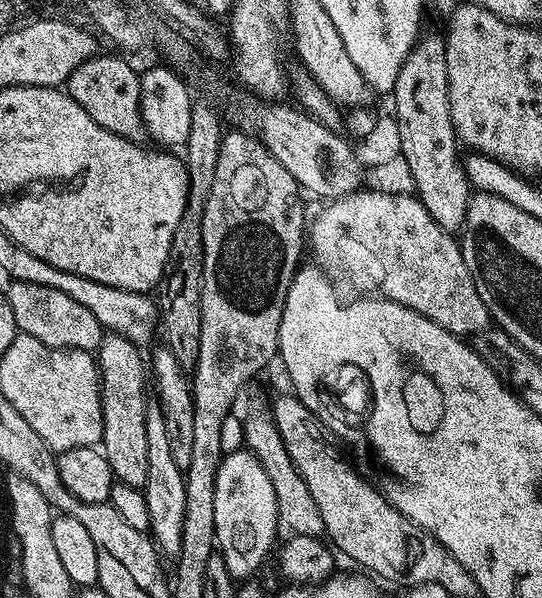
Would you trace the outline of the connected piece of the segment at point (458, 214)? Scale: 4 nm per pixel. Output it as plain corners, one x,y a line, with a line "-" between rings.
427,35
417,42
402,69
398,69
390,99
396,110
396,135
400,138
398,151
406,157
410,173
414,173
415,194
442,230
456,233
464,226
470,180
465,164
456,156
458,136
450,117
445,40

